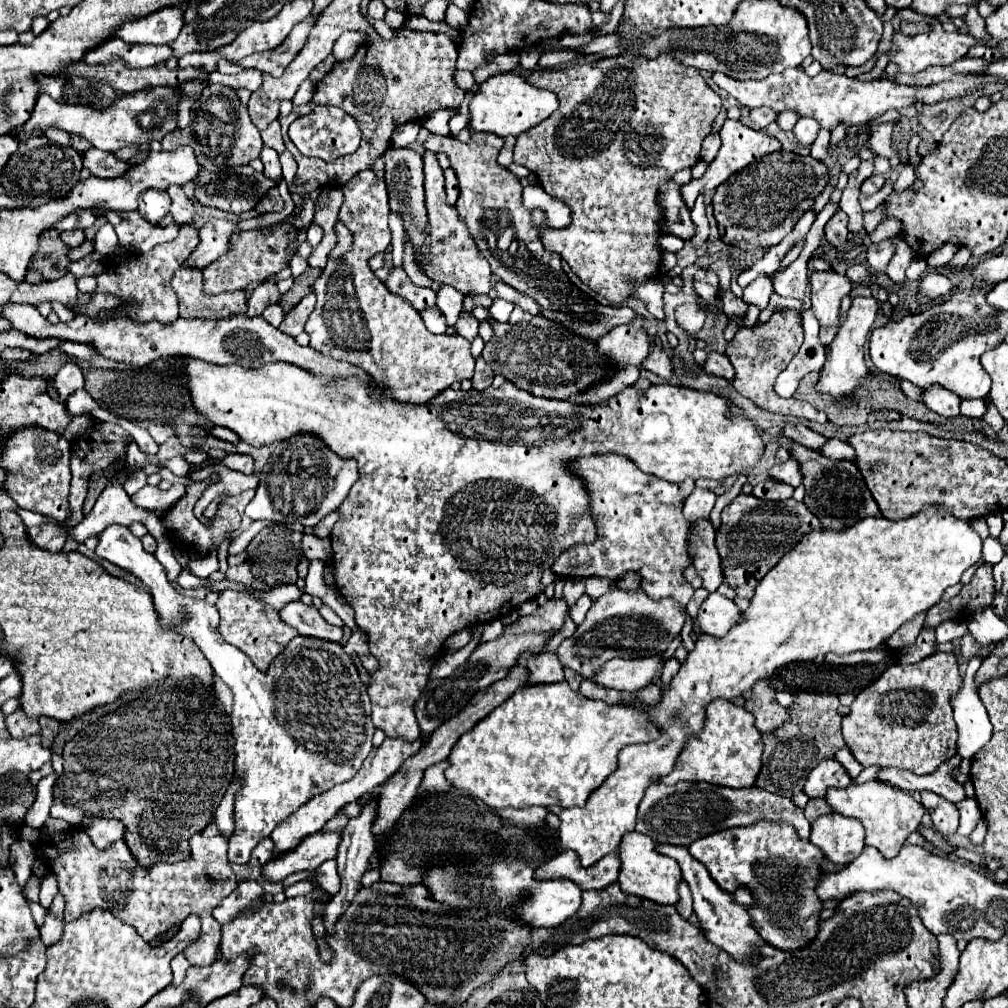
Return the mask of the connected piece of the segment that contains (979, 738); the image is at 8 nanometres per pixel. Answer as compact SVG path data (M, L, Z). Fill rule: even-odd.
M979 657L971 659L967 671L963 675L963 687L955 697L951 697L951 709L957 725L957 755L961 759L971 759L993 735L993 727L989 723L987 711L977 695L975 673L979 669Z

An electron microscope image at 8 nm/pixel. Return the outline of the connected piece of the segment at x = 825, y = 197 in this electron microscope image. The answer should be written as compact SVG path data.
M827 183L827 185L825 185L825 189L823 189L823 191L821 191L819 195L817 195L813 206L817 213L819 213L823 209L823 207L825 207L827 201L829 201L829 195L833 193L833 189L835 189L835 187L833 187L831 183Z

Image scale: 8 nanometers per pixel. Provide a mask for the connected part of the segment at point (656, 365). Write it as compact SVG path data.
M655 345L655 349L651 349L651 353L643 359L641 363L643 369L657 373L661 379L669 381L673 375L673 367L671 367L671 357L661 349L661 345Z

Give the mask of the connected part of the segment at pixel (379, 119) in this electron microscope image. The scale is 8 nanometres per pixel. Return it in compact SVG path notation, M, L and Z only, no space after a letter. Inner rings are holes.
M397 29L397 39L379 39L375 43L367 43L359 47L359 51L351 59L335 63L331 73L327 73L317 83L315 95L307 105L293 107L287 117L279 117L287 151L295 157L299 165L297 183L317 179L319 185L343 185L359 171L371 169L375 157L381 157L389 147L391 133L397 125L407 121L421 121L427 117L427 113L437 109L459 109L465 91L461 91L453 81L455 61L457 45L447 35ZM315 105L341 107L357 121L363 137L359 149L353 155L345 155L335 159L333 163L325 163L319 159L303 157L299 153L299 149L287 135L287 127L295 119L311 113Z

